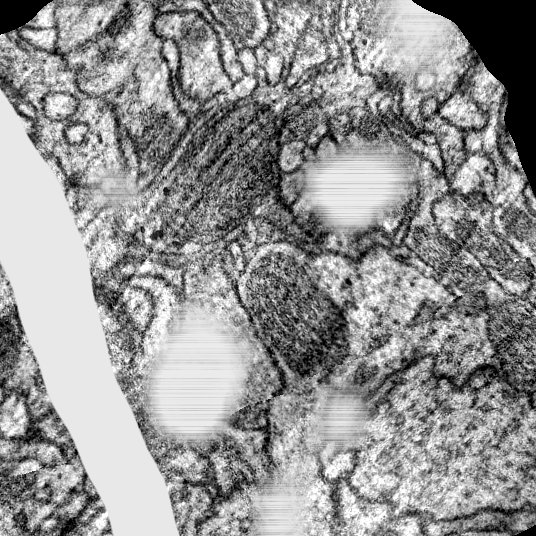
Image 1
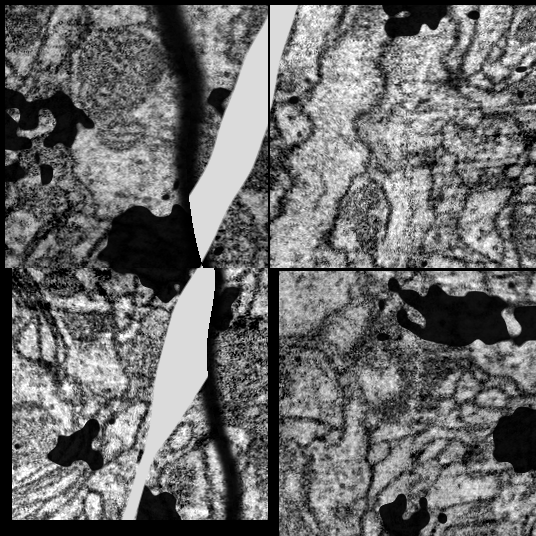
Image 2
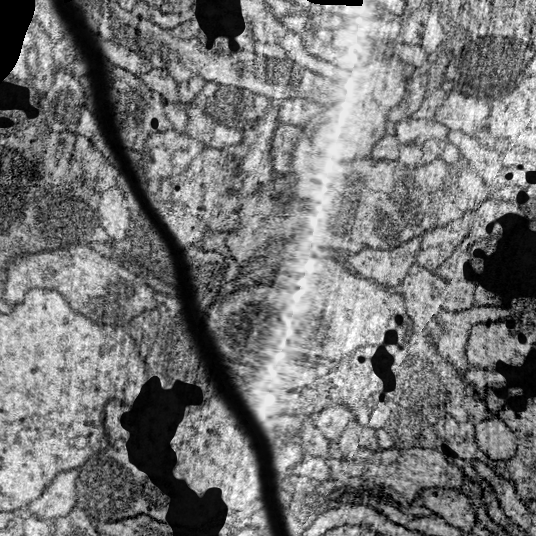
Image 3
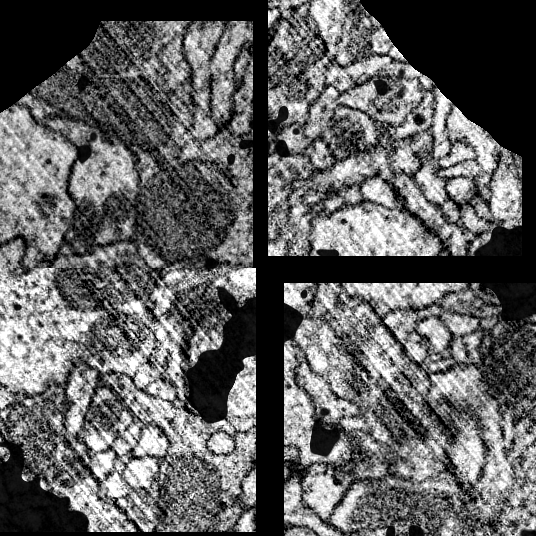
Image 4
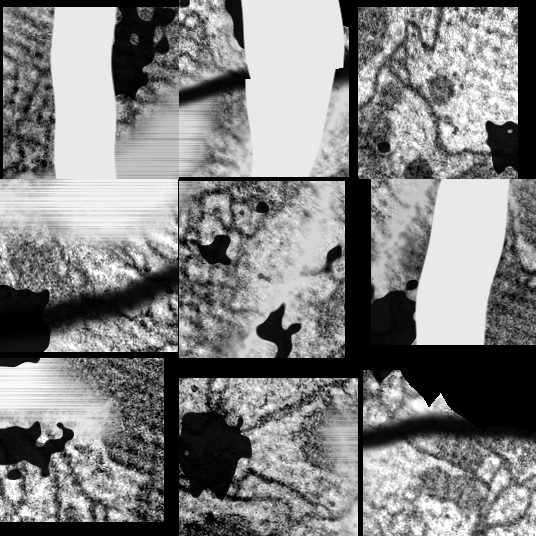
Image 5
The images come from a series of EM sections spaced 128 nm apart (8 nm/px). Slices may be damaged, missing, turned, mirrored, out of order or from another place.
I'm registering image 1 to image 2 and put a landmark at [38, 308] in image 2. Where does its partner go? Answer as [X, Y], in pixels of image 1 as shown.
[391, 122]

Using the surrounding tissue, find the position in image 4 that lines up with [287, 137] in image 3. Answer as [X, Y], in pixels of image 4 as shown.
[360, 201]

